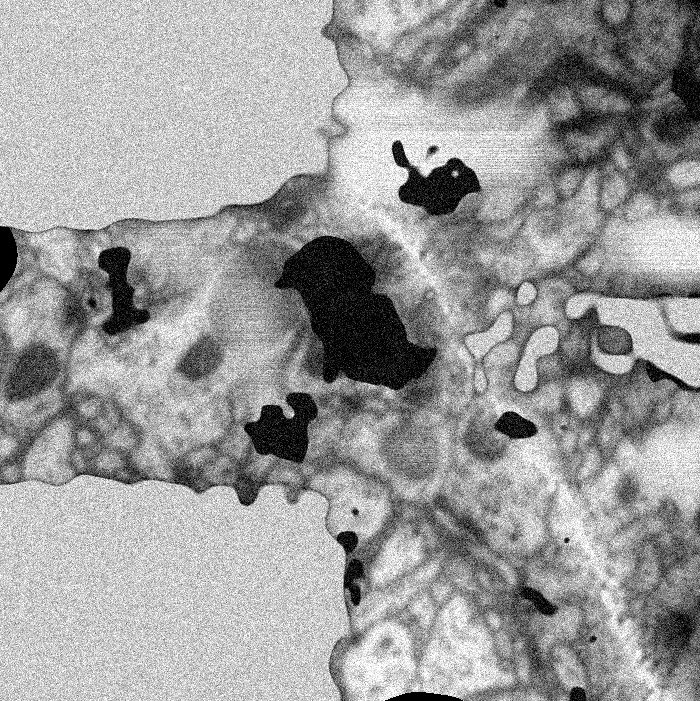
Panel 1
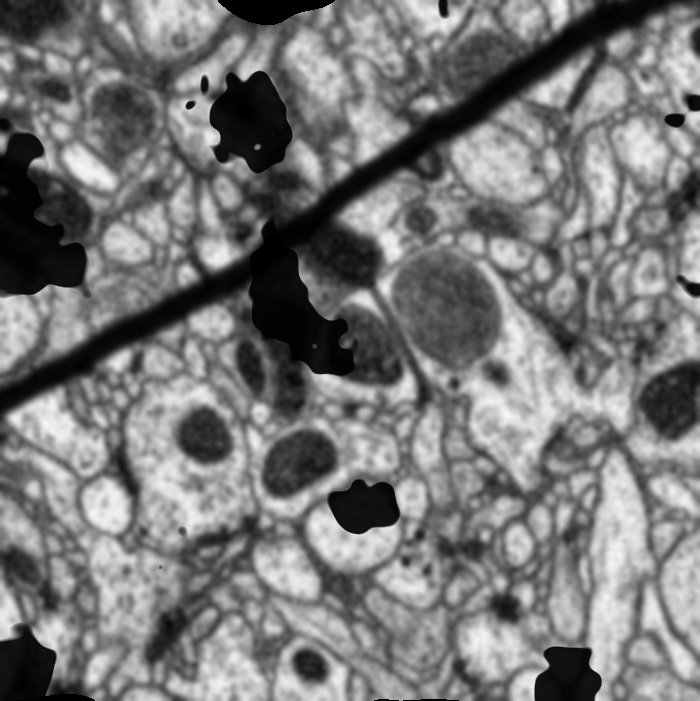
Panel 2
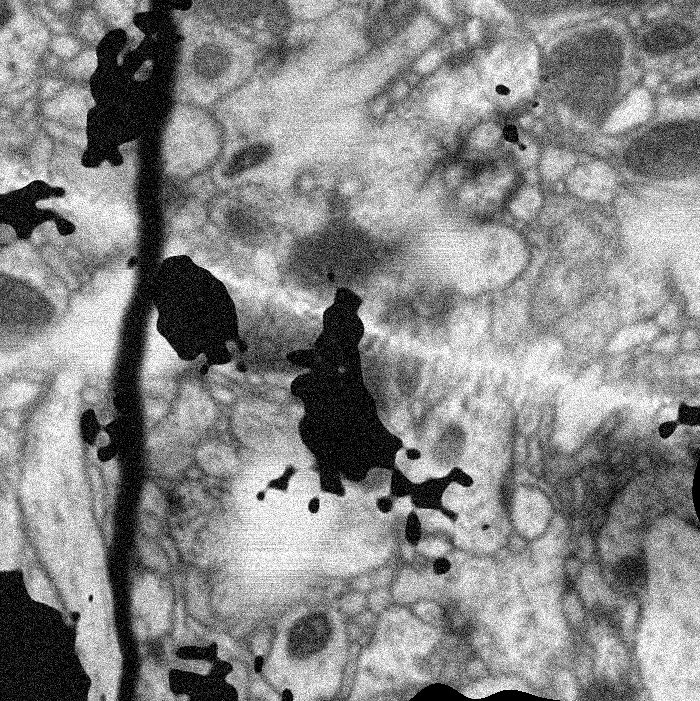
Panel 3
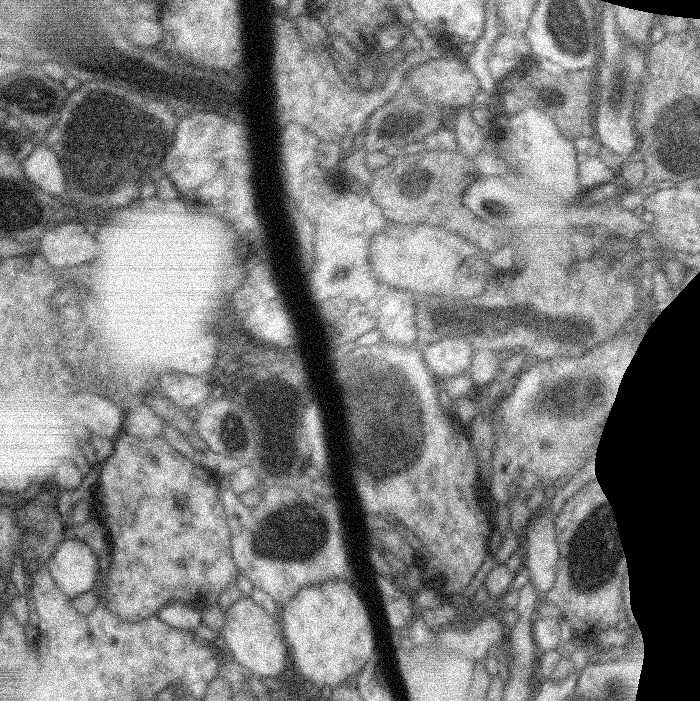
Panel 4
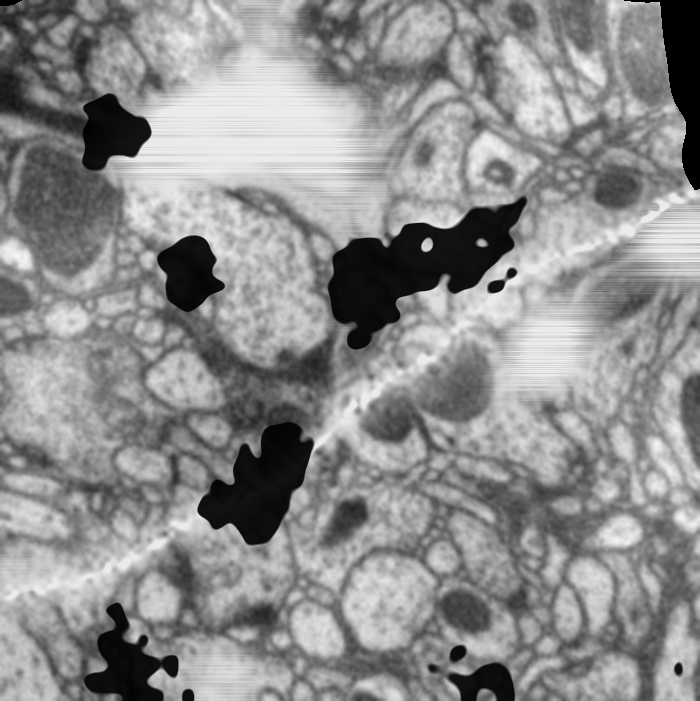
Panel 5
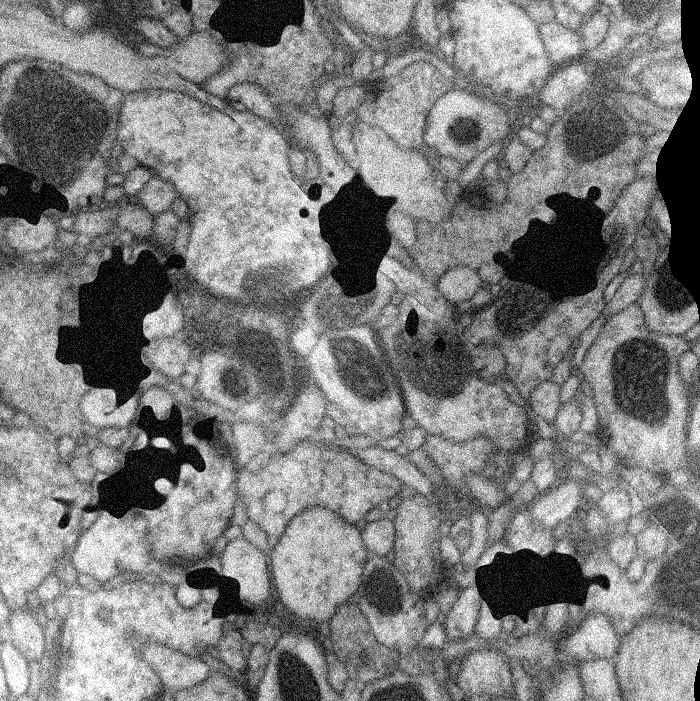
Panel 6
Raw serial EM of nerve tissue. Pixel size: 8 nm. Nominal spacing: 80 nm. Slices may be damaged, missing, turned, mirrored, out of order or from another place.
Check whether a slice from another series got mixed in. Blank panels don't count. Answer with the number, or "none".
none

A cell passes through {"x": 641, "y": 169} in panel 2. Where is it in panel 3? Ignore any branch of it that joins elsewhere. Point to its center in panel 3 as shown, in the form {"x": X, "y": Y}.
{"x": 77, "y": 108}

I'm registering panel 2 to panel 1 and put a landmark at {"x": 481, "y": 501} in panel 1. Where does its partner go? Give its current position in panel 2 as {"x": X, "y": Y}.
{"x": 207, "y": 510}

